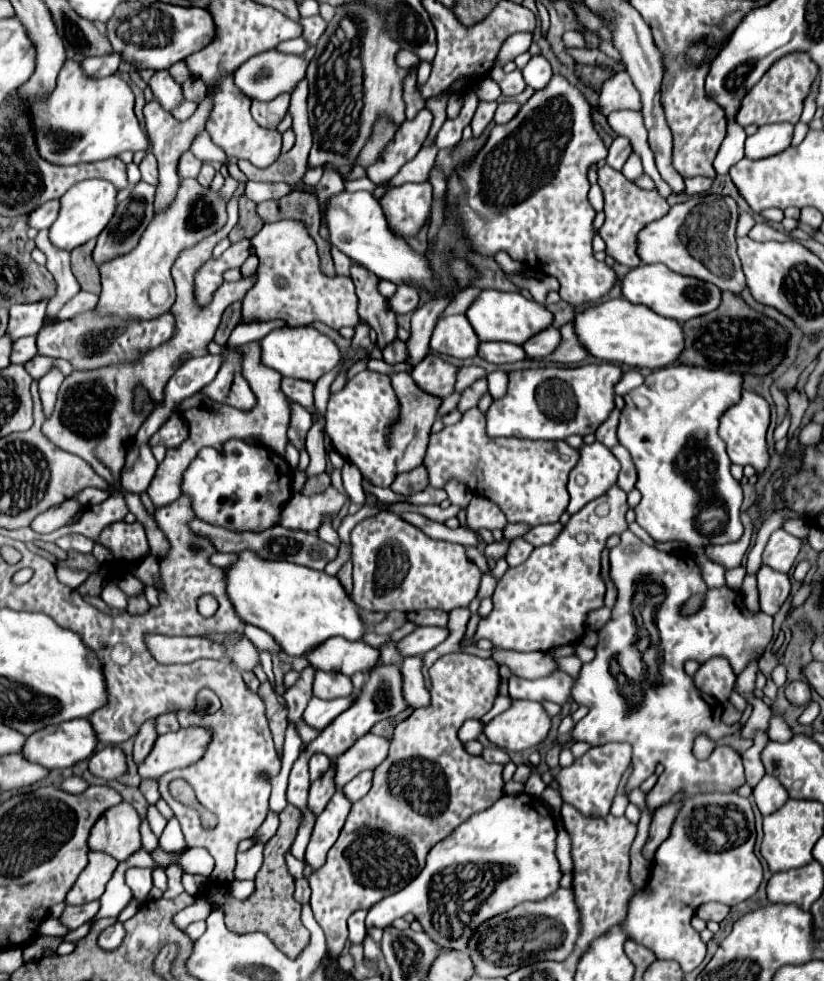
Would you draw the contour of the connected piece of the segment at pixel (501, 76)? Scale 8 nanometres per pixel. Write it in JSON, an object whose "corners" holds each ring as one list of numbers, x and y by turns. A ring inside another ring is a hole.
{"corners":[[493,67,491,79,493,79,501,89,505,89,505,95,507,95,507,97,519,95,519,93,525,89,525,81,523,81,519,69,515,69,513,73,503,73,503,71,499,71,499,67]]}

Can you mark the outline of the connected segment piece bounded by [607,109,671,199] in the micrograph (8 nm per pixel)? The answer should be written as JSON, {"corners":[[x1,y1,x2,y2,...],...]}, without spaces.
{"corners":[[613,111,609,117,607,117,607,123,609,127,617,133,617,135,623,135,623,137,629,137,631,145,633,145,633,151,641,157,643,161,643,171,653,179,655,183,655,191,667,199,671,195,671,187,661,179,657,167,655,167,655,161,653,161,653,153,649,149,649,143,647,143,647,129,643,125,643,115,639,111]]}

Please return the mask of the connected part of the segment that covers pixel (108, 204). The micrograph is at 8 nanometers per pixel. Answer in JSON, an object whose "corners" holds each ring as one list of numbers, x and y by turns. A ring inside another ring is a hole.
{"corners":[[91,179,91,181,81,181,75,187,71,187,61,199,59,215,55,223,49,227,49,239,55,243,57,249,63,251,73,251,75,247,87,243,89,239,95,239,111,221,111,215,115,213,115,197,117,189,109,181,101,179]]}

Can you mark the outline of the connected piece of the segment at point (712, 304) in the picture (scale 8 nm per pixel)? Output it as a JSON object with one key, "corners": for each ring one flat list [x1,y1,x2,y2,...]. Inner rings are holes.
{"corners":[[639,265,639,267,631,269,621,281,621,293,627,301,647,305,657,315,675,319,679,323,705,315,705,313,711,313,721,303,721,291,715,285,709,285,695,277,677,275,671,269,667,269,665,265]]}

